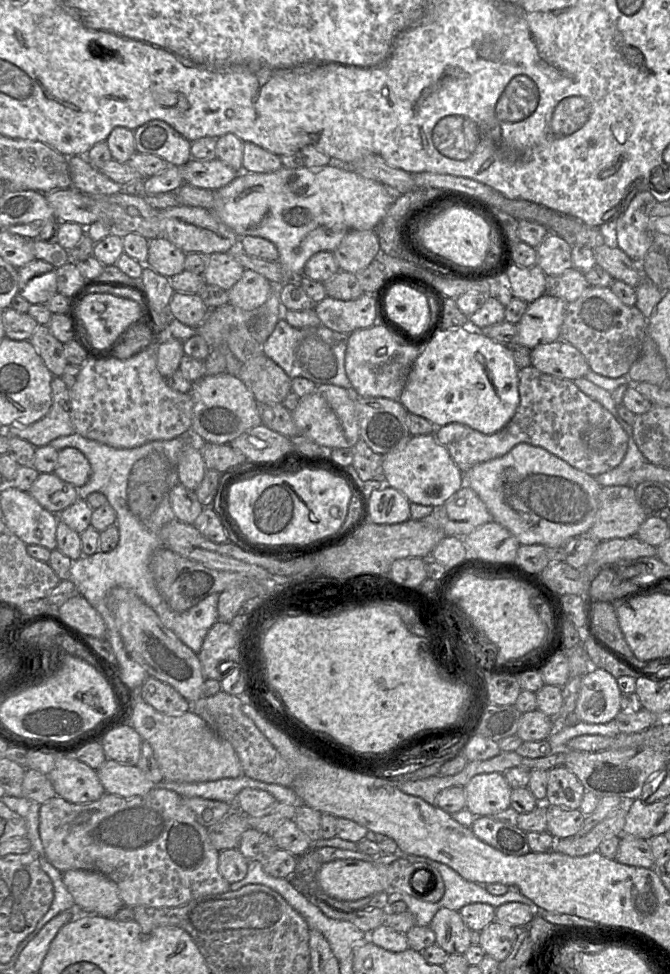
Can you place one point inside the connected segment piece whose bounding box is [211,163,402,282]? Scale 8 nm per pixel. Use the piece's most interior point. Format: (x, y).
(302, 211)

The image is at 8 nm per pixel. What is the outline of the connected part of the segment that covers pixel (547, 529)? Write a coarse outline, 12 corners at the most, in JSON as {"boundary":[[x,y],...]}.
{"boundary":[[519,443],[463,472],[520,545],[588,535],[602,486]]}

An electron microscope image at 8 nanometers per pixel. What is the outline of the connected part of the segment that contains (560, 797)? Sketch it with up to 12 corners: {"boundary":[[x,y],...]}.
{"boundary":[[559,765],[547,770],[547,806],[579,809],[585,789]]}

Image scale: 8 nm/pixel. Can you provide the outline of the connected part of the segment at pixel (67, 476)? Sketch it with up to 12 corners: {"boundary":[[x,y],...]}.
{"boundary":[[59,450],[53,473],[80,488],[91,465],[80,450]]}

